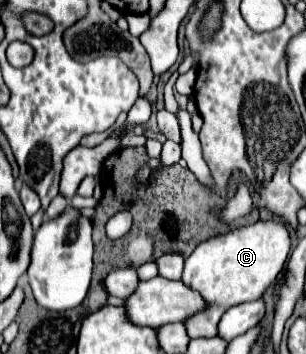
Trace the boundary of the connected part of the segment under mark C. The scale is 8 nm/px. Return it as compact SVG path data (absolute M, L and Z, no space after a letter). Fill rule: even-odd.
M277 218L259 220L251 226L231 230L199 244L195 252L185 260L181 280L185 286L197 290L203 296L209 310L201 310L195 316L183 320L189 338L217 336L217 320L221 320L223 312L227 312L235 304L259 300L261 294L277 280L277 276L285 268L289 252L289 230Z

